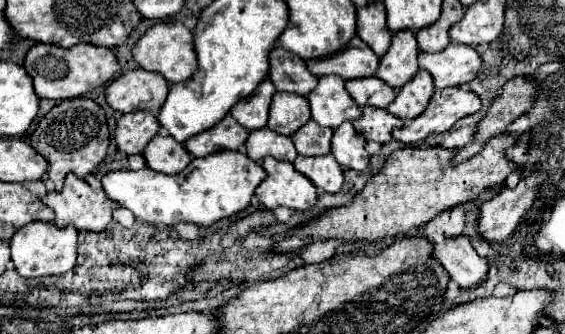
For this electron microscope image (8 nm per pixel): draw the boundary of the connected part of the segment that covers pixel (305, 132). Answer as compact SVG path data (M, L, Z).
M310 120L298 132L294 132L292 140L298 154L324 156L324 154L330 154L330 148L332 148L332 128L324 128L314 120Z

